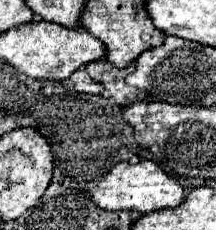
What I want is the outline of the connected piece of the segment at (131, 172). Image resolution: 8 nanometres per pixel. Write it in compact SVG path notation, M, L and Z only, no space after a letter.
M140 160L136 164L118 162L108 174L88 182L86 192L94 206L102 210L136 210L140 214L150 214L160 208L176 208L184 200L184 188L152 160Z

